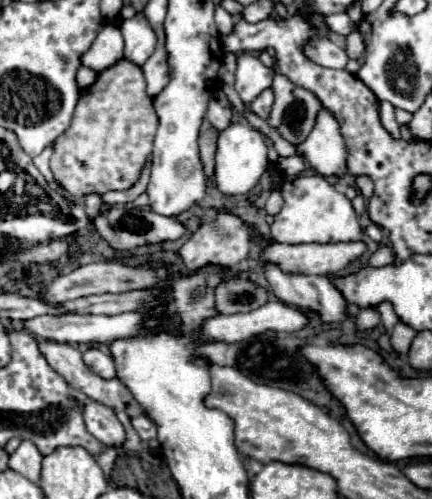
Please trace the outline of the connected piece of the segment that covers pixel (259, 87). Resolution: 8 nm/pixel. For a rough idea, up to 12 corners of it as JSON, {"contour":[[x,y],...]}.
{"contour":[[258,56],[238,58],[236,90],[250,104],[270,88],[274,70]]}

